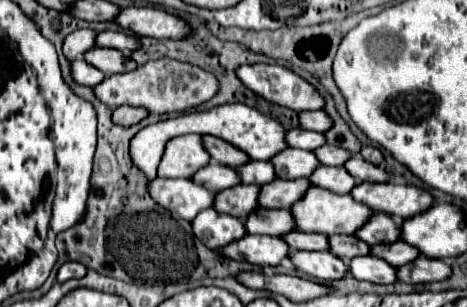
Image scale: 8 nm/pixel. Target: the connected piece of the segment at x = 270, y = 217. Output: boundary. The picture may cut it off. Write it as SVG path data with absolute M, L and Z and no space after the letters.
M267 210L253 212L245 220L245 226L249 228L249 234L267 234L267 236L285 236L293 230L297 230L295 218L291 210Z

